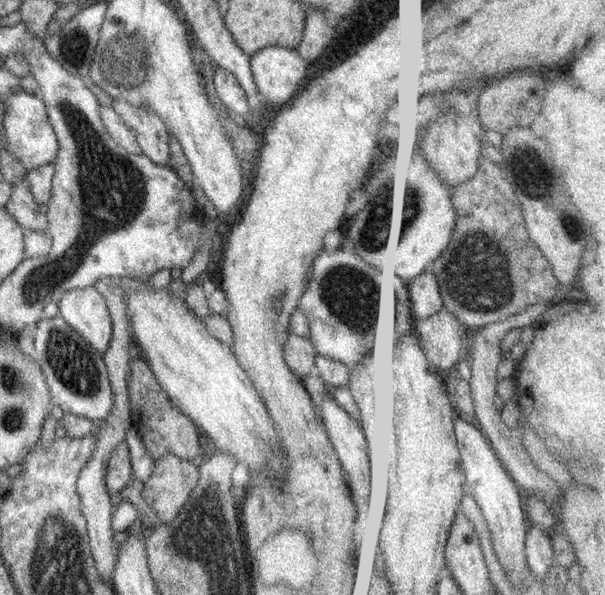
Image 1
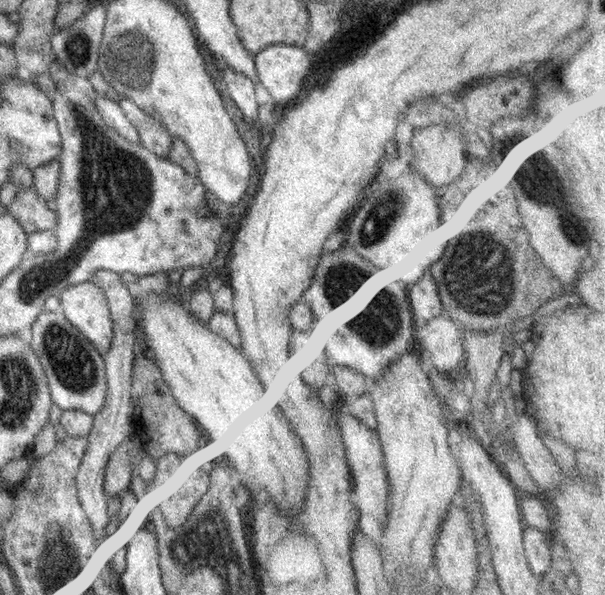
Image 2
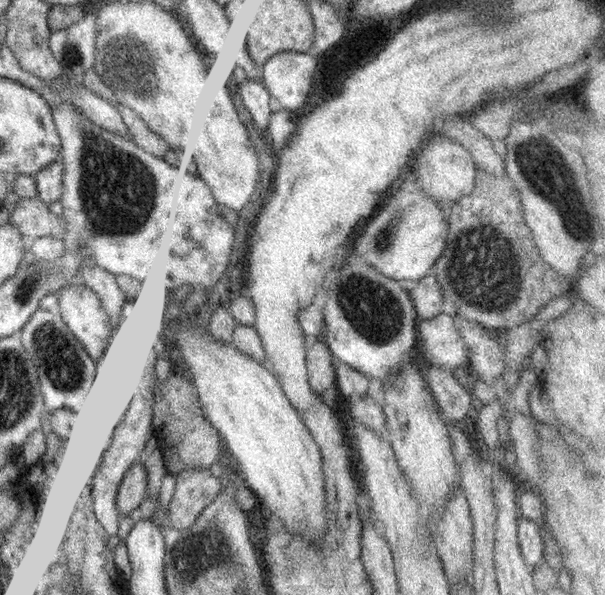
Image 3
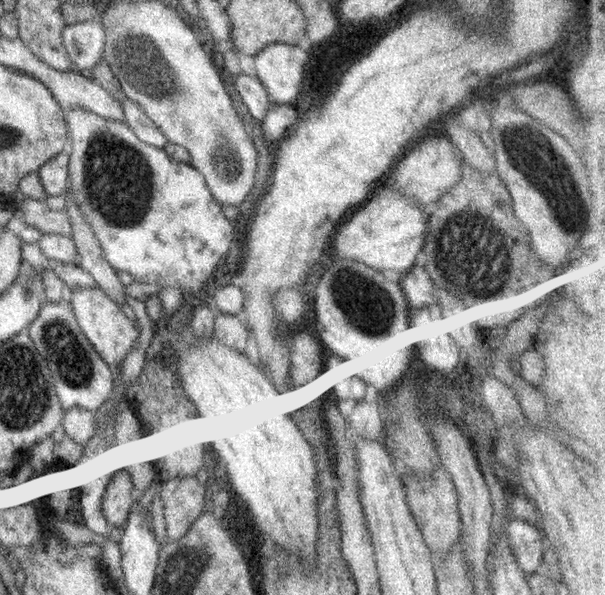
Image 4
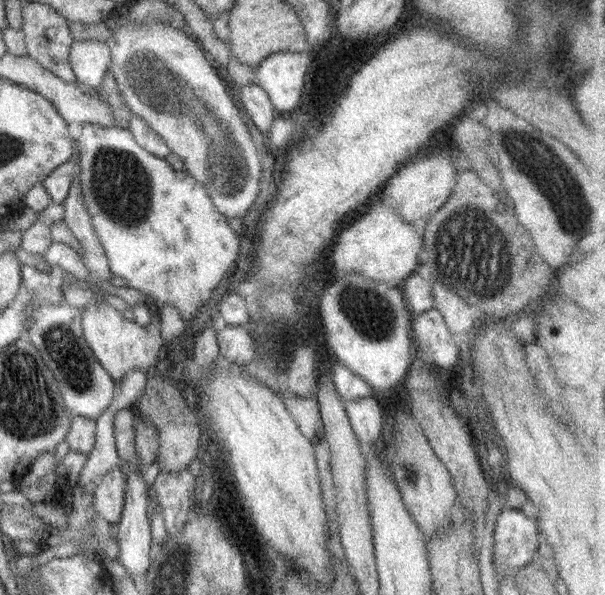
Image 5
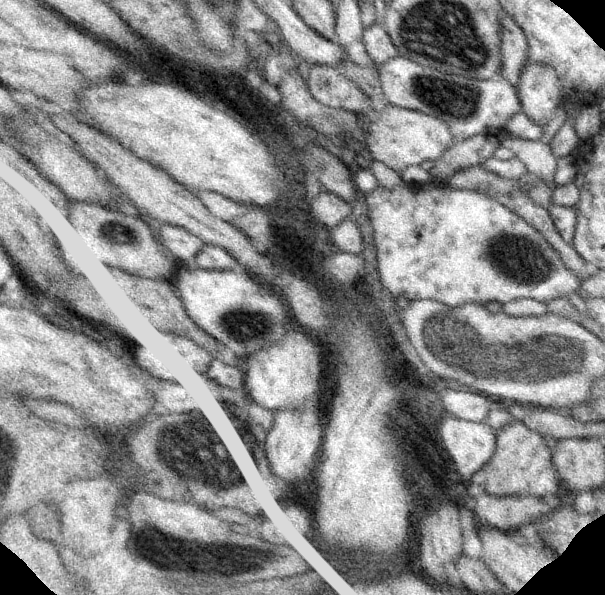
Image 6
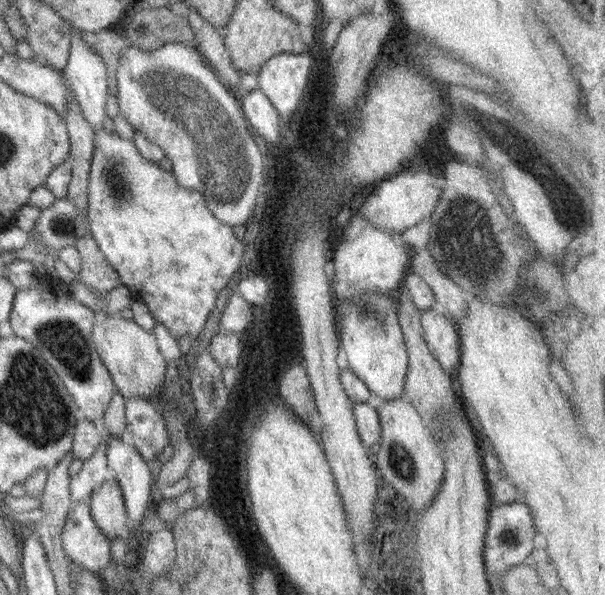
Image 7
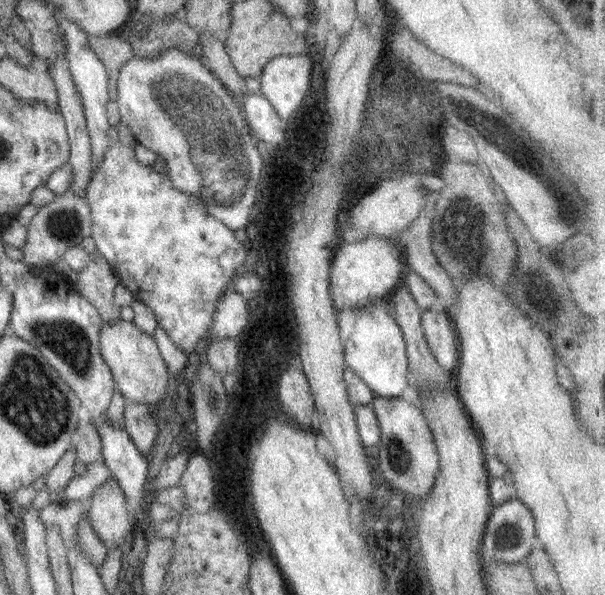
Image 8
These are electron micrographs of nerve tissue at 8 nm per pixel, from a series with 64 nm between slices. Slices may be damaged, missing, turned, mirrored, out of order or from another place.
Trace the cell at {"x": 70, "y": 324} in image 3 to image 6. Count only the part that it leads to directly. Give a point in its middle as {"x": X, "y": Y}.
{"x": 398, "y": 137}

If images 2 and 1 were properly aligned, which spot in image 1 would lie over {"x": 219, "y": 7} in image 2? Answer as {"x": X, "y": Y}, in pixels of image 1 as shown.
{"x": 214, "y": 12}

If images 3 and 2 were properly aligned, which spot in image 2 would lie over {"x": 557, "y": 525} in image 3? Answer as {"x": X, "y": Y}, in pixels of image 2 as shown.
{"x": 561, "y": 531}

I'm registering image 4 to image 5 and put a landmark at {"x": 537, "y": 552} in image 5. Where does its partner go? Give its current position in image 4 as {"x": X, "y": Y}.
{"x": 540, "y": 560}

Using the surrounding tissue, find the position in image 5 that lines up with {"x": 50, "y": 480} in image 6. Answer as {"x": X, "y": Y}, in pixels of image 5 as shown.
{"x": 603, "y": 329}

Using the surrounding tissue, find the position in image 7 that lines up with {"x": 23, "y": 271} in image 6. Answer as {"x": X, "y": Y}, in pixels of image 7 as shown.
{"x": 485, "y": 503}

